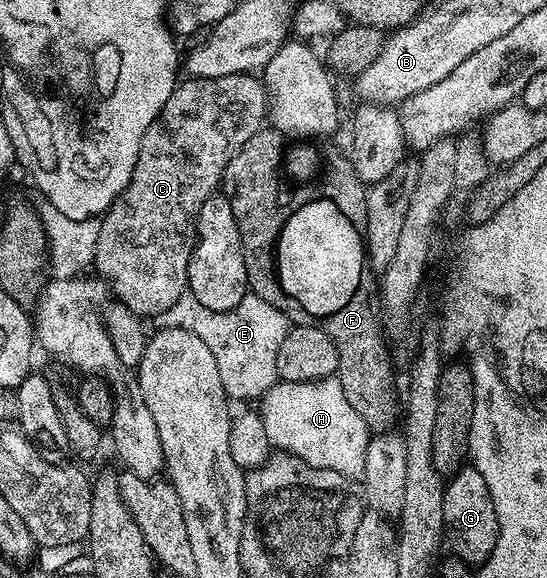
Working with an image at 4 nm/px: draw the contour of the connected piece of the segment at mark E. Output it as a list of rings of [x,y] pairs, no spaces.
[[[186,293],[171,305],[171,309],[162,311],[159,316],[160,326],[182,327],[187,333],[195,333],[207,349],[211,349],[211,357],[215,357],[215,369],[219,369],[219,381],[225,386],[226,396],[233,399],[253,399],[262,396],[278,378],[277,358],[279,345],[283,345],[283,337],[289,332],[290,320],[285,320],[285,315],[273,303],[260,299],[257,295],[245,293],[240,296],[228,309],[214,309],[204,307],[191,293]]]

